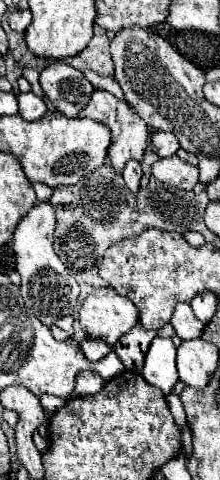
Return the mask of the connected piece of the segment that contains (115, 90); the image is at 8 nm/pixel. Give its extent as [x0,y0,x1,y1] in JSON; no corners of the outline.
[82,69,126,101]

